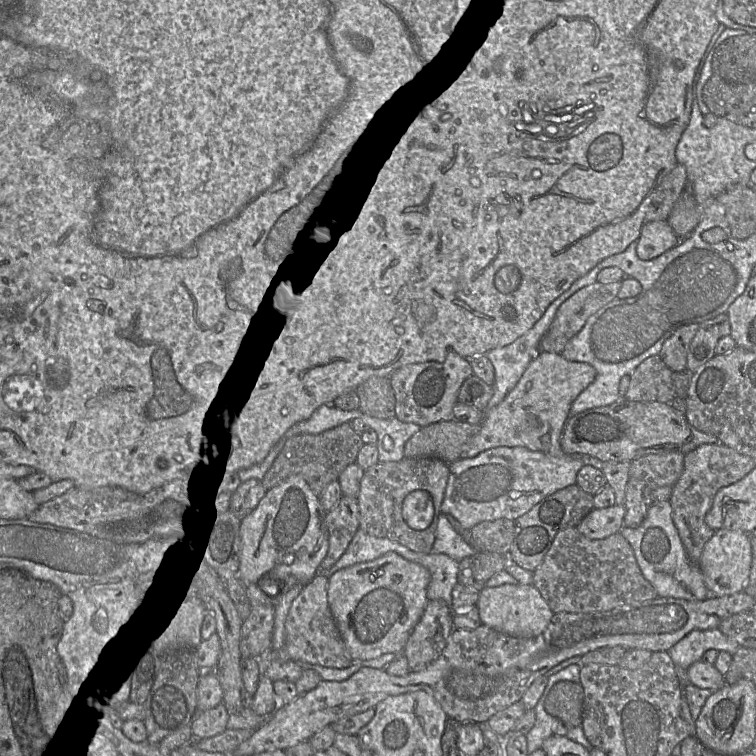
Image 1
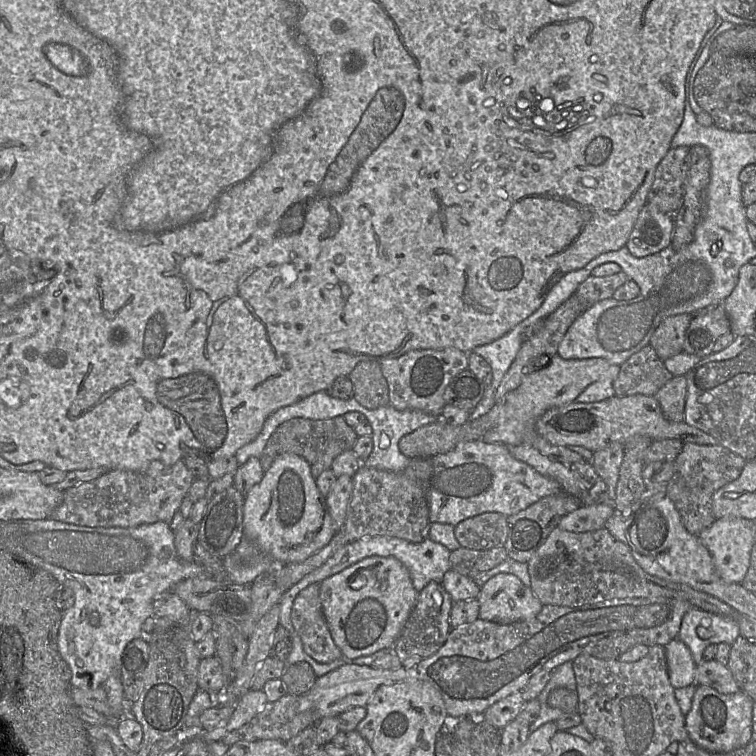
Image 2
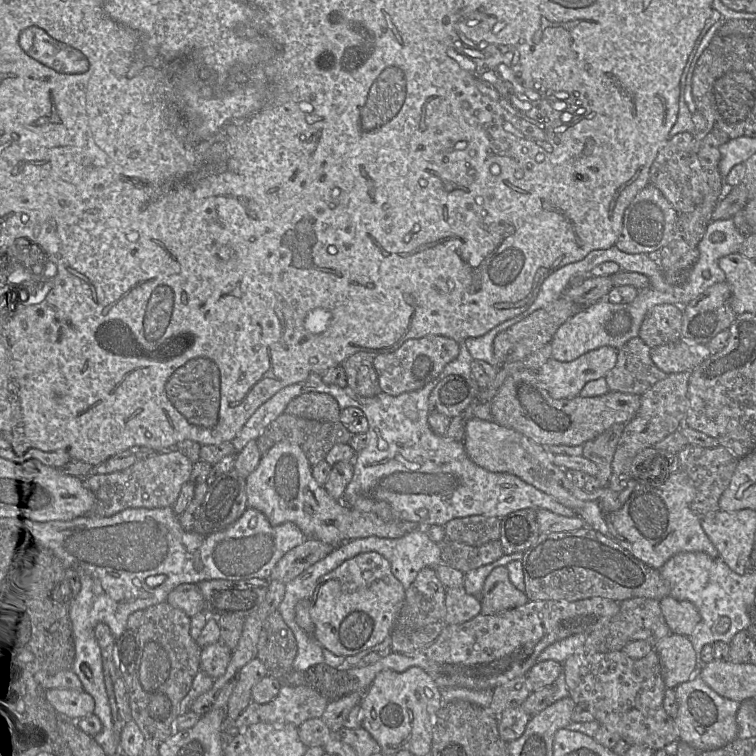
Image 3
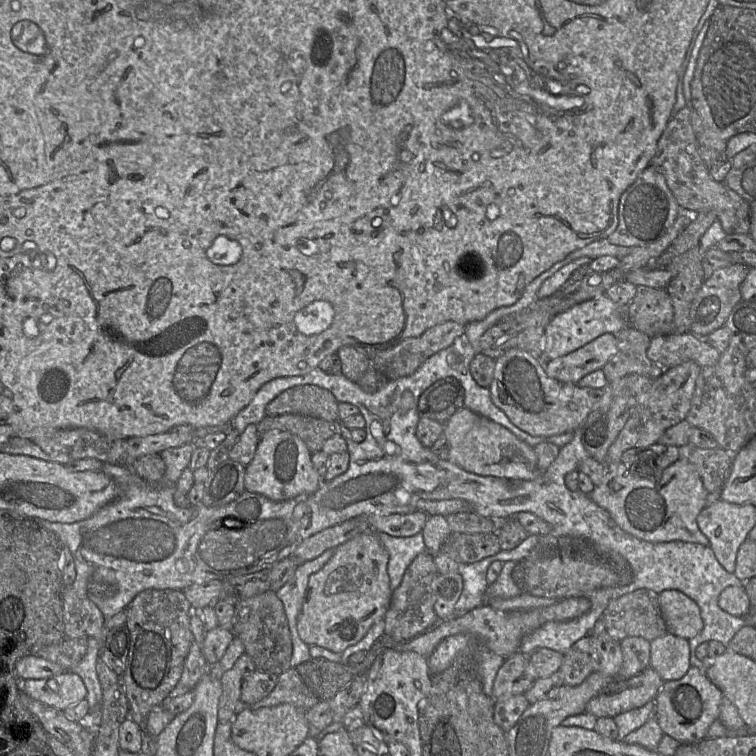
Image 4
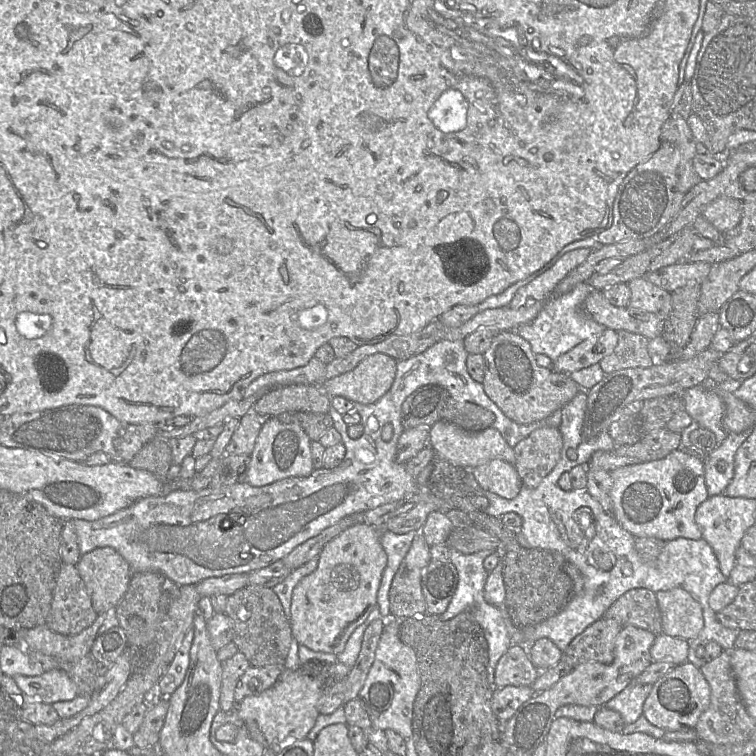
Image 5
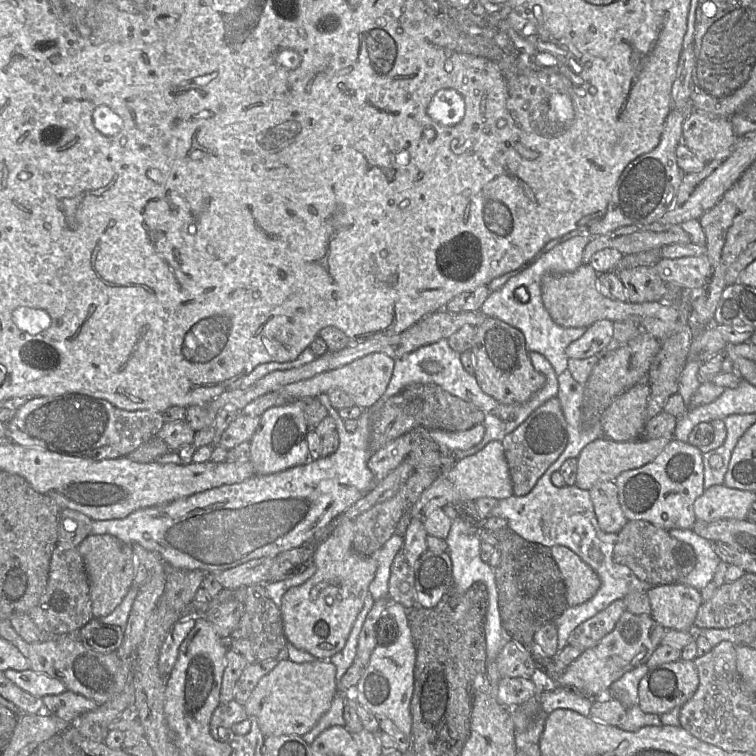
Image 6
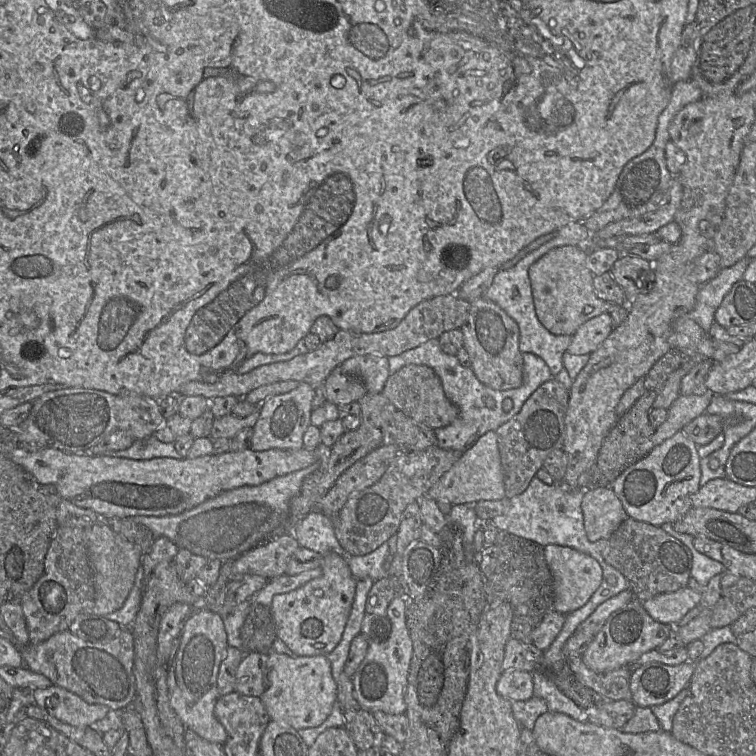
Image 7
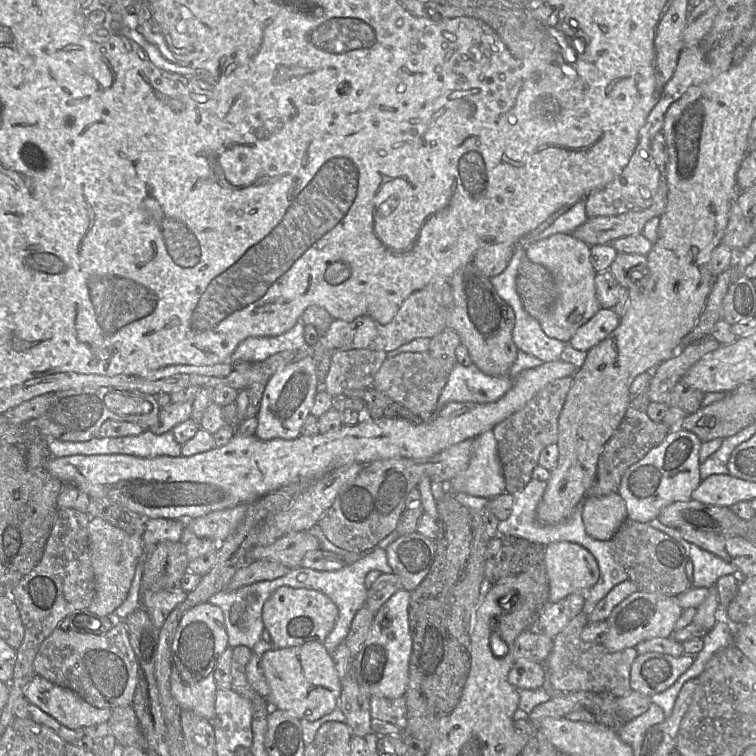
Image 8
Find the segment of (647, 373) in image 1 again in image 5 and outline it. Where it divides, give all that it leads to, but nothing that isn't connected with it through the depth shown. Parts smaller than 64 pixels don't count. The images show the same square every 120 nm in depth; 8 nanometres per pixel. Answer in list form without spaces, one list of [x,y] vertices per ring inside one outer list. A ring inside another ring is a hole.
[[[626,330],[617,331],[618,342],[614,351],[600,361],[605,374],[627,368],[648,368],[654,358],[648,351],[649,339]]]

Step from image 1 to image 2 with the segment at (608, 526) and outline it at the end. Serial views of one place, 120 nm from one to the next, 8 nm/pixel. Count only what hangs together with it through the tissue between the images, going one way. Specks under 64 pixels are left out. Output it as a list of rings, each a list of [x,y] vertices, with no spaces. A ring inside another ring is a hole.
[[[583,503],[577,510],[565,515],[559,522],[558,528],[574,533],[584,533],[604,528],[606,521],[615,513],[612,503]]]

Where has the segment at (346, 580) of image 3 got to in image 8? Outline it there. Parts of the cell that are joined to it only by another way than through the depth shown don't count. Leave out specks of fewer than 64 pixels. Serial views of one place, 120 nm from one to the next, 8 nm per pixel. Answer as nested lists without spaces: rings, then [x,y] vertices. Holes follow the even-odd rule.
[[[281,586],[265,602],[262,619],[274,649],[282,649],[311,642],[324,643],[335,626],[338,613],[337,605],[318,590]]]

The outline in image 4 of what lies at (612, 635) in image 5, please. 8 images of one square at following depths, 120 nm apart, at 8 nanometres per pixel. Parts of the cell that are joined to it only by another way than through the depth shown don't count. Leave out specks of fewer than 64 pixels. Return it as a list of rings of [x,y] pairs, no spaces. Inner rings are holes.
[[[590,633],[563,655],[560,671],[565,685],[578,686],[595,672],[615,677],[622,663],[619,641]]]

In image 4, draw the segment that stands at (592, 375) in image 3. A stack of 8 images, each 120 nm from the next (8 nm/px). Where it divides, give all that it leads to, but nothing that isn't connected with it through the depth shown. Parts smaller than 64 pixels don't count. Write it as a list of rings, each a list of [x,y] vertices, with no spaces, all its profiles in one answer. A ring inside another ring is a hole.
[[[606,333],[567,355],[548,359],[543,368],[549,377],[577,385],[584,376],[603,369],[616,352],[616,336]]]

